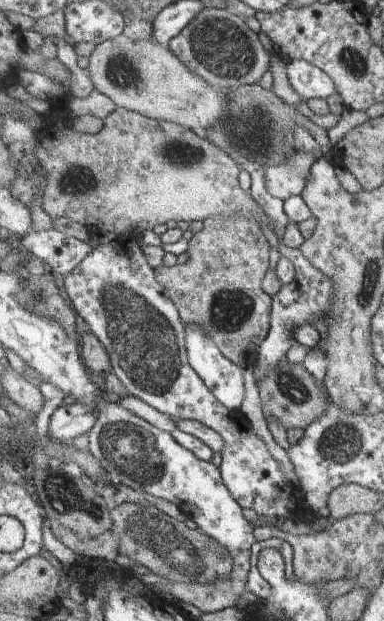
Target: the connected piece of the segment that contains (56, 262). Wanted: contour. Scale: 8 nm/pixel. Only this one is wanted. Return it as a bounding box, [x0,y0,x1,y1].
[21,228,93,279]

